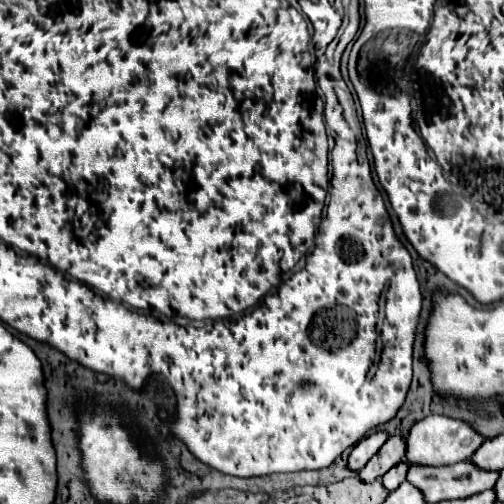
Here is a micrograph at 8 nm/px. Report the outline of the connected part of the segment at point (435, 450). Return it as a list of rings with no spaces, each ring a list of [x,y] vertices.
[[[430,415],[416,423],[406,439],[406,461],[408,463],[420,463],[428,467],[442,467],[442,465],[454,465],[460,461],[466,461],[472,457],[472,453],[484,443],[484,437],[478,435],[468,423],[450,419],[444,415]]]

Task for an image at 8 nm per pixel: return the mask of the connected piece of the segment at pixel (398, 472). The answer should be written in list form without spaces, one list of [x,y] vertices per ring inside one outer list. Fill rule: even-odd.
[[[404,461],[398,463],[396,467],[392,467],[392,469],[382,477],[382,485],[384,485],[384,489],[386,489],[386,491],[394,491],[394,489],[398,489],[398,485],[406,481],[406,471],[408,471],[408,465],[406,465]]]

